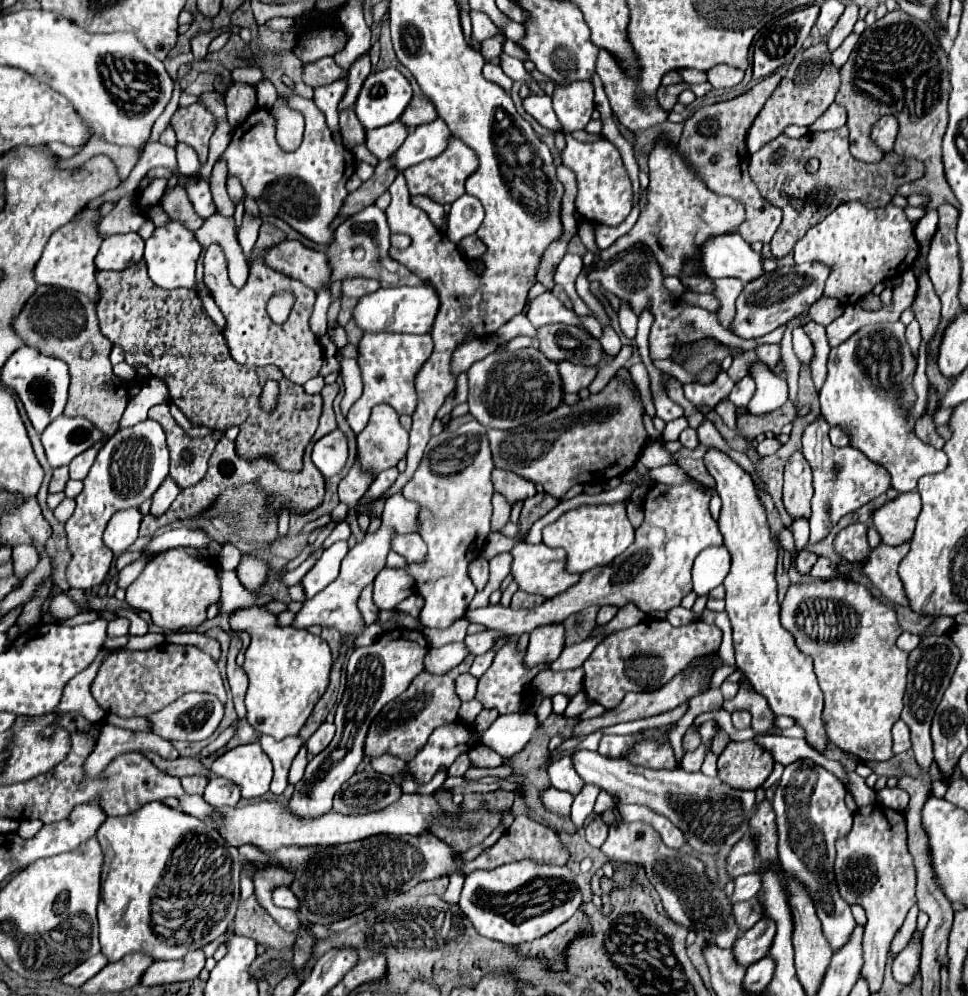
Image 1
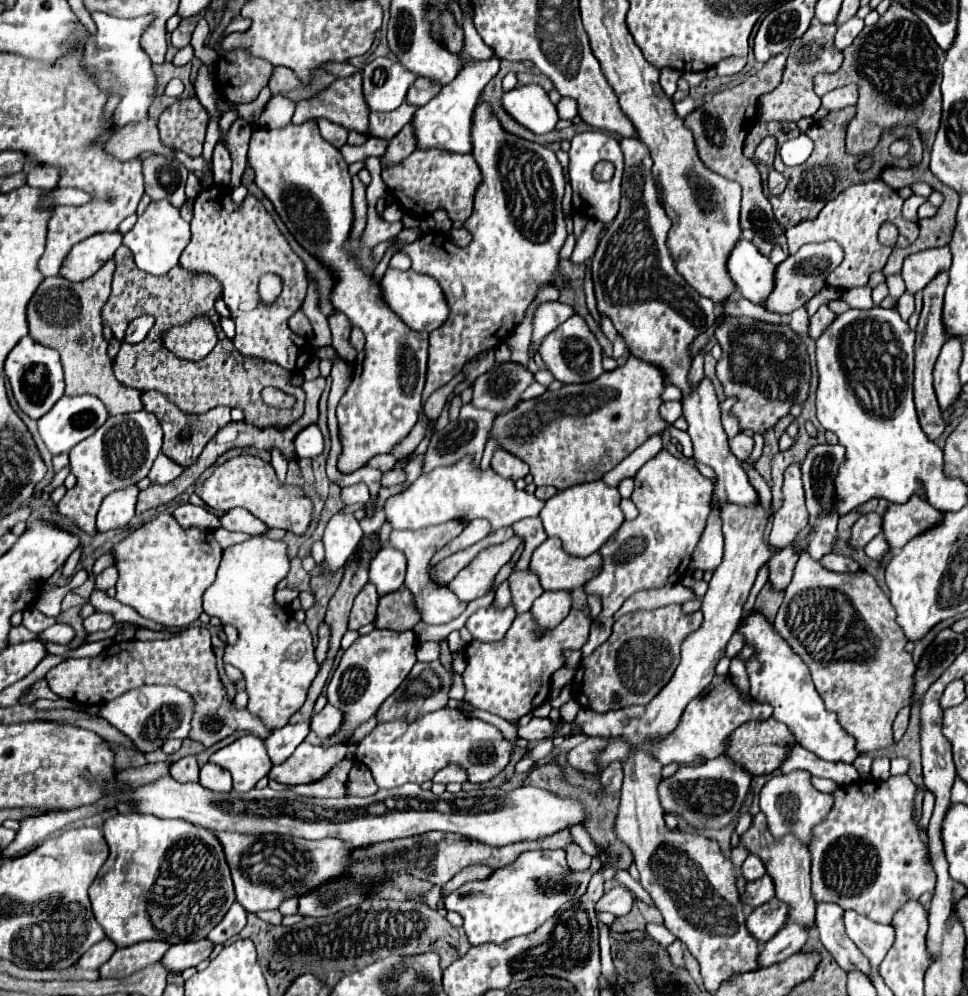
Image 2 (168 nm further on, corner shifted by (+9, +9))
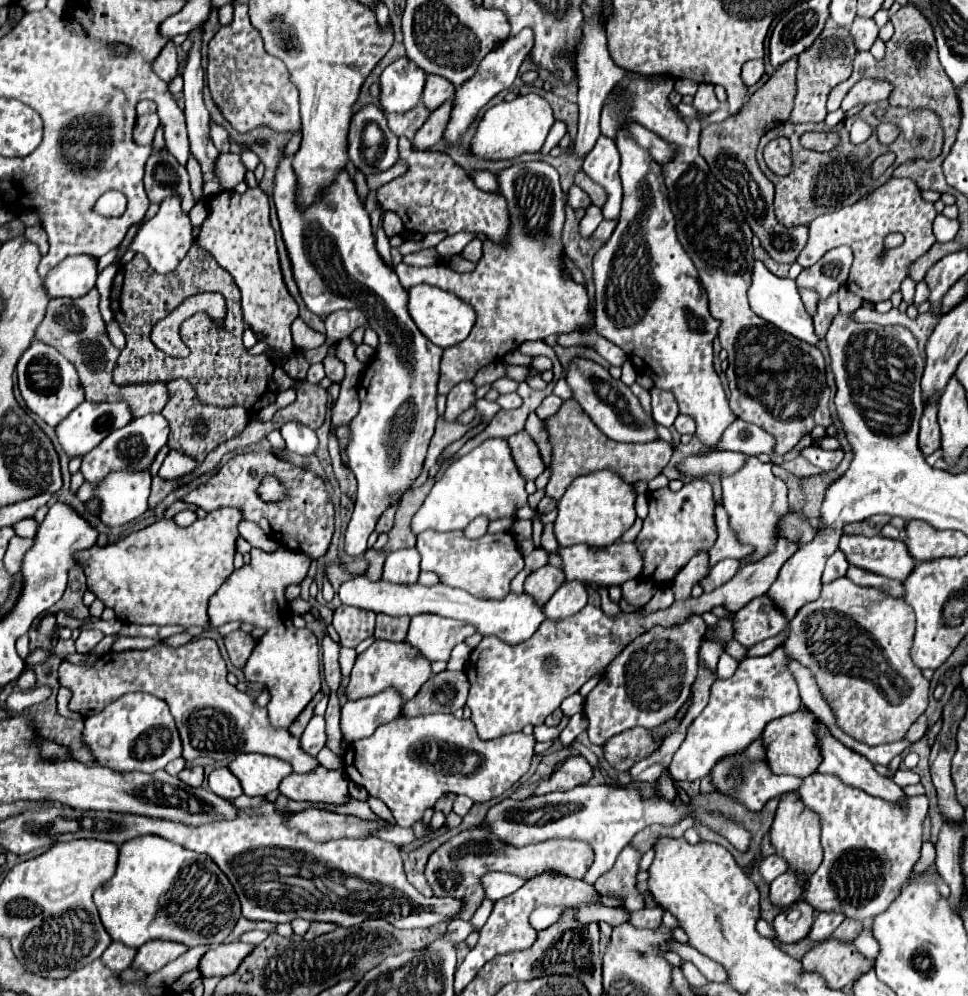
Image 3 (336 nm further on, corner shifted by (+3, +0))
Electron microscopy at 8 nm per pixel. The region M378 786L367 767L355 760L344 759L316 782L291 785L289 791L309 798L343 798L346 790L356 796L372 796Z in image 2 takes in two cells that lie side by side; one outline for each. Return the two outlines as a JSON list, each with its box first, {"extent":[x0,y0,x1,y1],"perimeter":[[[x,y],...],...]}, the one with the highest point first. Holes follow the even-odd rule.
[{"extent":[289,760,354,798],"perimeter":[[[341,760],[323,779],[308,784],[291,785],[289,791],[309,798],[343,798],[346,795],[345,782],[352,765],[354,760]]]},{"extent":[345,760,378,796],"perimeter":[[[354,760],[354,765],[348,773],[348,779],[345,782],[346,790],[356,796],[372,796],[378,791],[378,786],[367,767]]]}]

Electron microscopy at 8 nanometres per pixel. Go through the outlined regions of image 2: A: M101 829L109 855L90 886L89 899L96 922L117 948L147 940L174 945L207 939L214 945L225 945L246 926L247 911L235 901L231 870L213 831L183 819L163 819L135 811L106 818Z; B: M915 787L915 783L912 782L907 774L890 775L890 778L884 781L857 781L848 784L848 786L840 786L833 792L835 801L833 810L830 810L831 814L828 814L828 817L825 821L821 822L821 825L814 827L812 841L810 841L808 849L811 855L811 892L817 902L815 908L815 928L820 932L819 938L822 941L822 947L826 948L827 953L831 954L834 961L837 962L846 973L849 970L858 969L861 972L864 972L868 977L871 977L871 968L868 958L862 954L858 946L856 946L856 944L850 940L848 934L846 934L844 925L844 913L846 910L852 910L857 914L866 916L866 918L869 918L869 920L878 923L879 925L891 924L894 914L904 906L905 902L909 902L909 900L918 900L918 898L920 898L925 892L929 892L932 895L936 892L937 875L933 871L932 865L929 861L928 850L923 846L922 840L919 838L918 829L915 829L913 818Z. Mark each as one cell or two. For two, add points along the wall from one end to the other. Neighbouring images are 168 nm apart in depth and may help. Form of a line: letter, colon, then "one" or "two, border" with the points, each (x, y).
A: two, border (234, 900), (220, 920), (205, 936), (206, 938)
B: two, border (817, 903), (820, 900), (831, 901), (837, 903), (845, 910)

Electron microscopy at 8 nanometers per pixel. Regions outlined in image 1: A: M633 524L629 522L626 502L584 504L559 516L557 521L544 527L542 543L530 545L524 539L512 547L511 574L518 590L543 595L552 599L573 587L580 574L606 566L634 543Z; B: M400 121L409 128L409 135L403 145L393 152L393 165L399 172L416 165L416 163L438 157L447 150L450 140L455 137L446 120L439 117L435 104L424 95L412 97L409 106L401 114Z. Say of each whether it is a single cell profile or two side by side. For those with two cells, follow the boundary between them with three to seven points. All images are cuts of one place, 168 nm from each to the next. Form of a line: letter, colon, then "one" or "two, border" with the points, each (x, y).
A: two, border (542, 542), (551, 547), (561, 547), (566, 552), (565, 567), (569, 571), (579, 574)
B: two, border (438, 117), (418, 124), (409, 130)

